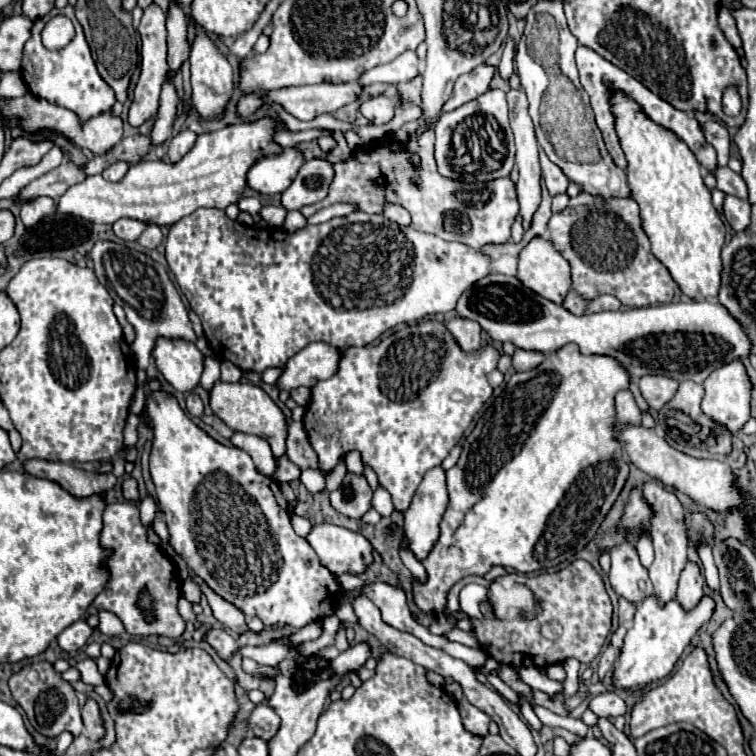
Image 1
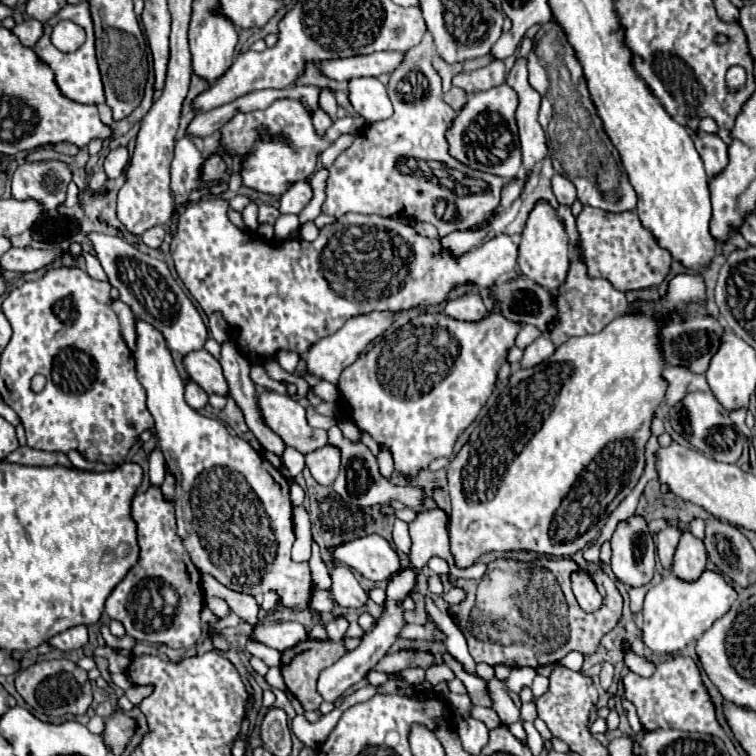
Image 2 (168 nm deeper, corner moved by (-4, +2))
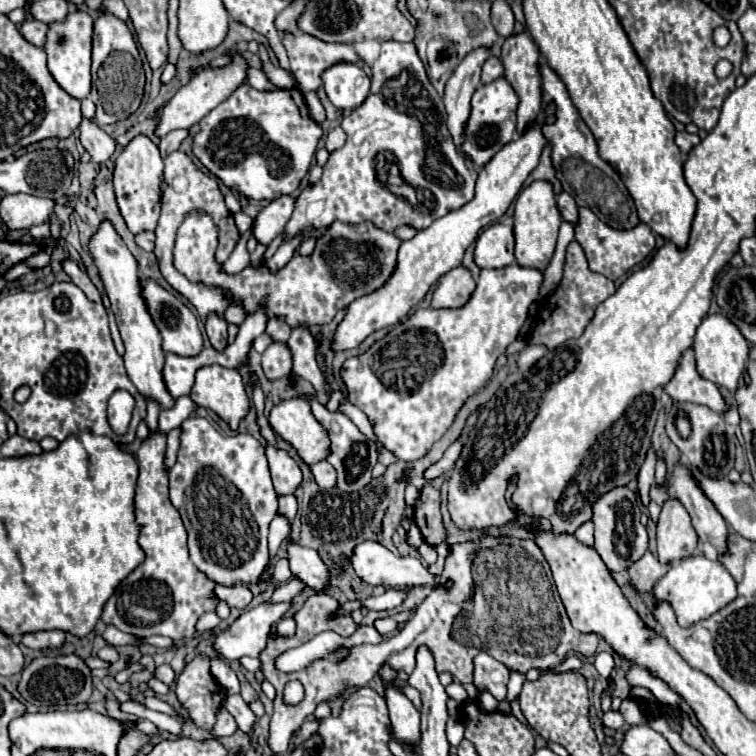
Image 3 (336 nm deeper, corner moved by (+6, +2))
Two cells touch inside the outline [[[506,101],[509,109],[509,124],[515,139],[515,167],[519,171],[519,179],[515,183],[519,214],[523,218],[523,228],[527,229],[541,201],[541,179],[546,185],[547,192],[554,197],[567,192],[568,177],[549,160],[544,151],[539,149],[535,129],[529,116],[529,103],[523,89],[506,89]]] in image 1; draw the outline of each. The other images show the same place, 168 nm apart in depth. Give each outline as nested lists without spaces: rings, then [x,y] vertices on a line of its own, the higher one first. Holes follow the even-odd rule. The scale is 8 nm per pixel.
[[[506,89],[506,101],[509,109],[509,124],[515,139],[515,167],[519,171],[519,179],[515,183],[519,214],[523,218],[523,228],[527,229],[541,201],[542,171],[539,161],[539,144],[535,129],[529,116],[529,103],[523,89]]]
[[[539,151],[539,161],[542,179],[550,196],[554,197],[565,194],[569,185],[568,177],[566,177],[564,172],[562,172],[556,164],[553,164],[553,162],[549,160],[544,151]]]

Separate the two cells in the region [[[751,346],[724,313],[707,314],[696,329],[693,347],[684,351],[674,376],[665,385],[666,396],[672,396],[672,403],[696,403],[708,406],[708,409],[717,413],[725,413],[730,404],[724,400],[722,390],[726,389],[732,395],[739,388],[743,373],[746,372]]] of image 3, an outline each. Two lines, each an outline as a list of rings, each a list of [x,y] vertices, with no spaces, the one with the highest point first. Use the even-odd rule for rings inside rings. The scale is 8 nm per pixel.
[[[724,313],[707,314],[698,325],[693,340],[695,362],[701,378],[714,382],[720,390],[726,389],[732,395],[739,388],[743,373],[746,372],[751,346]]]
[[[693,347],[687,348],[680,357],[674,376],[665,385],[665,394],[672,396],[672,403],[696,403],[708,406],[717,413],[723,414],[730,404],[724,400],[722,390],[714,382],[701,378]]]

